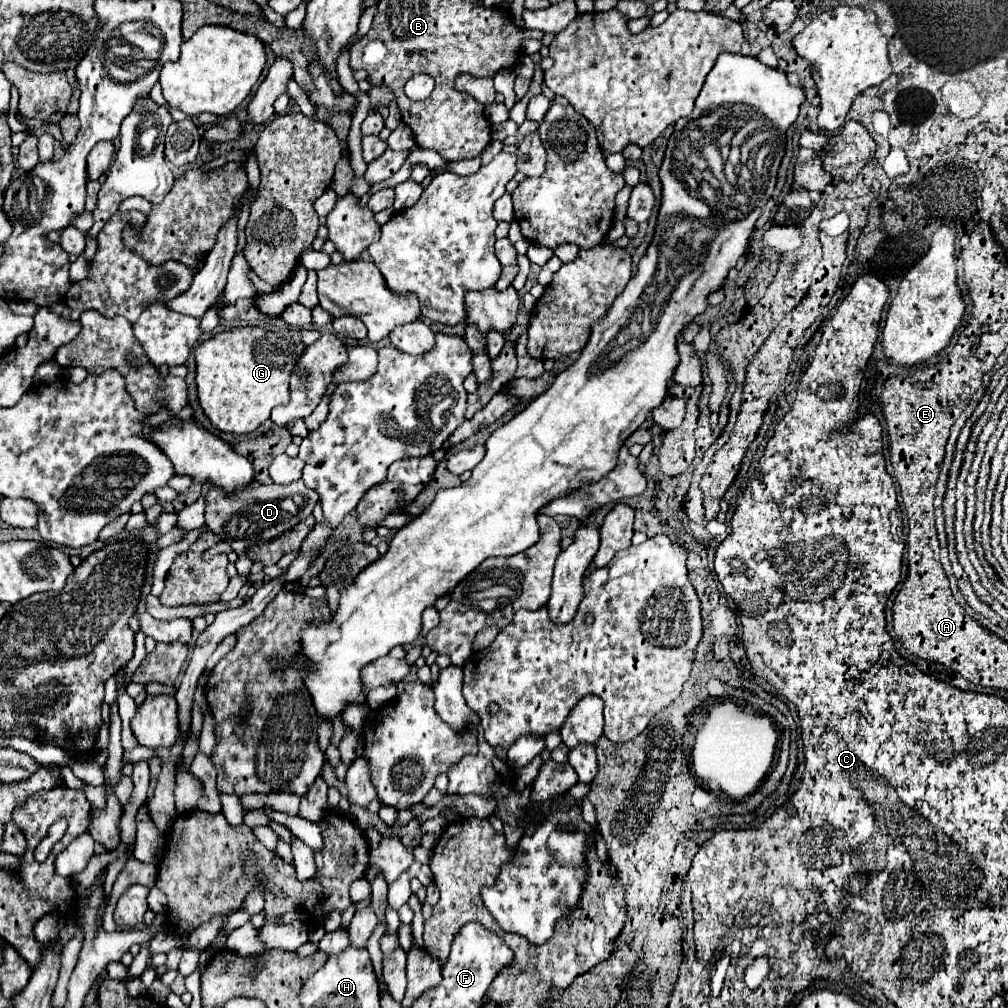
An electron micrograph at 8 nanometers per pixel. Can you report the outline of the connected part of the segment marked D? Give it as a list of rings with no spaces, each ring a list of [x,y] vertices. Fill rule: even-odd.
[[[301,479],[287,485],[271,483],[271,485],[249,487],[249,491],[241,491],[241,495],[233,495],[233,499],[229,499],[225,491],[217,491],[215,487],[205,495],[205,503],[209,507],[209,531],[215,533],[221,541],[229,543],[237,555],[241,555],[245,549],[253,545],[259,545],[259,541],[283,535],[293,525],[307,519],[317,501],[319,501],[317,493],[305,487]],[[293,497],[303,497],[303,505],[299,507],[293,501]]]

